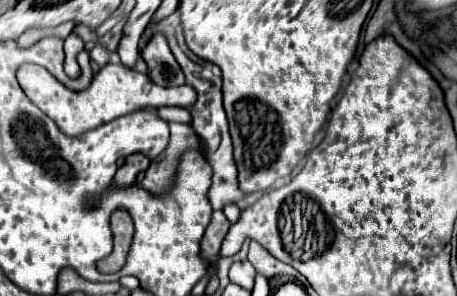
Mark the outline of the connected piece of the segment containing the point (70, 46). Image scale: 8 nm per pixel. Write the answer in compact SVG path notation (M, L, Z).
M71 32L67 38L65 38L65 62L64 69L69 71L71 69L78 69L78 63L76 61L77 54L83 50L83 40L75 34L75 32Z

